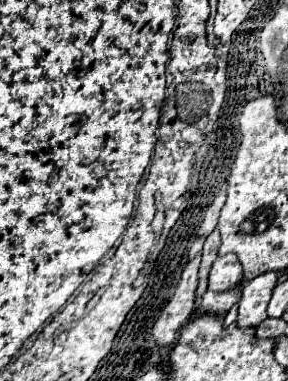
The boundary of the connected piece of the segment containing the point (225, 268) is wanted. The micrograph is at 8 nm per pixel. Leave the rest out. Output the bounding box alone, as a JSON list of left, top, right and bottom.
[209,254,243,292]

